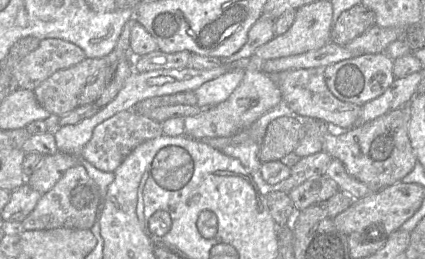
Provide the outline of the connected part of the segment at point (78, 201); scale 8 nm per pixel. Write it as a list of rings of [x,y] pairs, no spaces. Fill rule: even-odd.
[[[78,164],[68,169],[54,187],[42,195],[33,211],[24,219],[25,231],[55,228],[91,229],[102,205],[99,187],[86,169]]]

